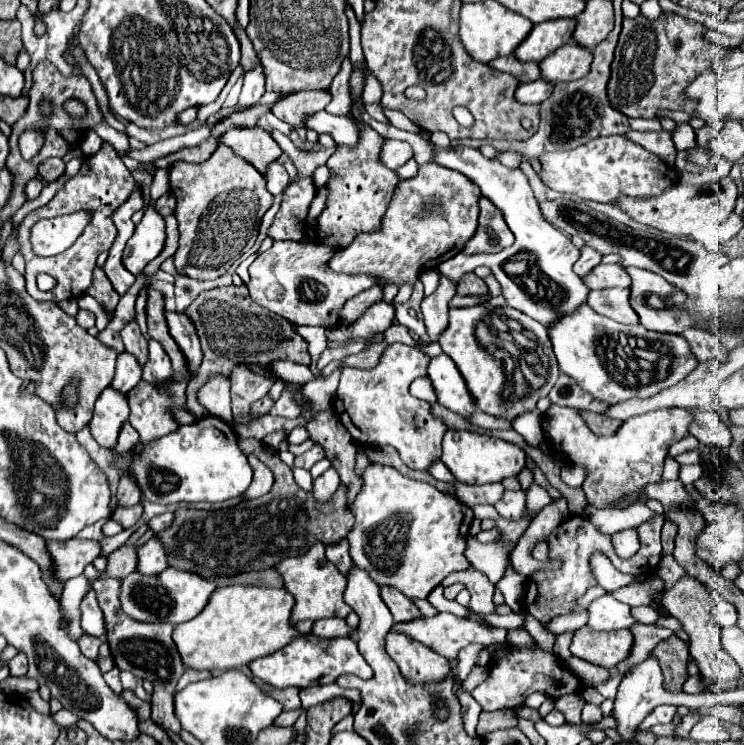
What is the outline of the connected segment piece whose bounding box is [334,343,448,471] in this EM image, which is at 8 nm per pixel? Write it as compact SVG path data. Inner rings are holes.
M394 343L384 349L376 367L342 369L334 401L334 409L338 411L342 425L358 443L392 445L410 469L422 471L440 459L440 443L448 431L448 427L432 415L430 403L424 403L408 393L410 383L416 377L426 375L428 363L430 357L424 351Z

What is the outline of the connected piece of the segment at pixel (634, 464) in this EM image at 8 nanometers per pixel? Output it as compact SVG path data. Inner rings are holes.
M552 405L544 413L542 431L544 431L544 437L552 443L552 449L556 453L564 453L570 463L580 463L588 469L588 477L586 477L582 489L584 489L590 505L594 505L598 509L612 507L612 503L616 499L620 499L622 495L628 495L622 501L622 507L628 507L630 503L638 501L636 493L646 483L660 481L664 457L666 457L670 445L688 435L688 427L690 427L696 411L698 409L694 409L694 407L688 407L688 409L672 407L672 409L658 409L658 411L642 413L642 415L626 419L622 423L622 427L618 429L618 433L614 433L610 437L600 437L600 435L594 435L586 427L584 419L580 419L578 409Z

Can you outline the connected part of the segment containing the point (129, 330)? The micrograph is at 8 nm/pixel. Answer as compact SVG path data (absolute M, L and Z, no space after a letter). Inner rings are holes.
M136 321L128 323L128 325L122 329L122 339L124 339L126 351L136 357L136 361L140 363L140 367L144 367L144 363L148 361L148 341L146 341L146 337L140 333Z

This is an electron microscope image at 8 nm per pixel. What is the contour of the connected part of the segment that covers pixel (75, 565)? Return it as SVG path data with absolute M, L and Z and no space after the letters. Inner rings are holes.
M76 537L68 541L48 541L48 555L54 563L54 575L60 581L82 575L84 567L92 563L98 557L98 553L98 541L82 541Z

